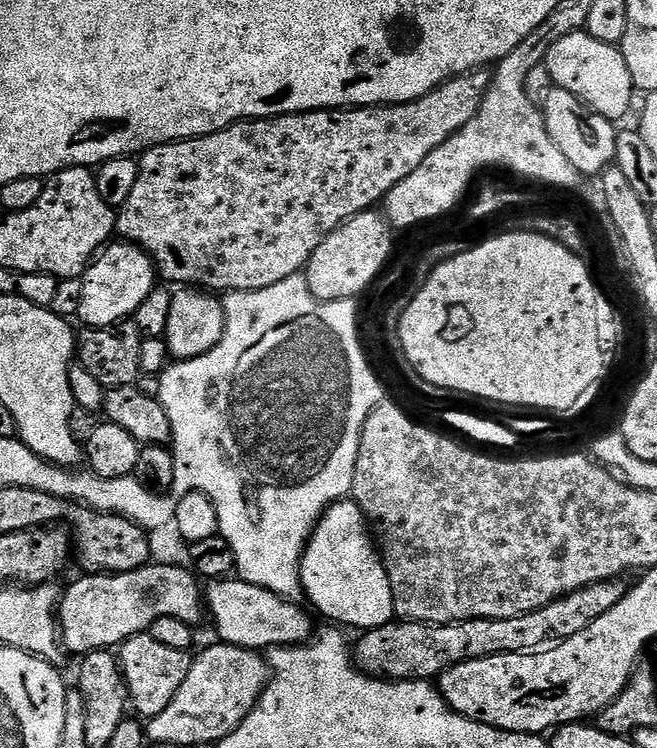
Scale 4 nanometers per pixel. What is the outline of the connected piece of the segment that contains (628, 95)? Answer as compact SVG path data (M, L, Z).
M583 30L571 32L550 46L546 63L555 87L570 90L574 98L578 98L590 110L602 114L602 118L620 122L631 110L634 97L632 79L626 58L622 58L617 45L598 42L598 38L590 38L590 34Z

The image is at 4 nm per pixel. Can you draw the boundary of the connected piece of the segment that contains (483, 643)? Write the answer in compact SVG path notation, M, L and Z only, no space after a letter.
M627 579L607 580L586 586L582 590L574 590L568 596L558 598L530 614L522 614L518 618L478 618L463 620L453 624L423 624L413 620L400 620L386 626L367 629L360 641L354 644L354 663L367 676L378 680L427 680L435 681L450 666L458 666L462 662L470 662L487 656L498 654L518 654L534 652L551 646L562 640L569 640L578 630L586 630L590 622L598 622L602 614L610 614L613 606L618 606L622 598L626 598L630 587Z

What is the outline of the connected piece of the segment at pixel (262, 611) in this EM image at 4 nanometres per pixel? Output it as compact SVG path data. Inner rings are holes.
M239 578L213 579L206 588L206 612L210 620L212 616L212 624L216 627L217 634L220 635L217 637L223 643L233 644L239 648L271 650L286 648L294 644L309 643L313 639L314 628L312 632L312 618L308 614L309 609L304 608L299 608L296 602L291 599L274 594L262 586L254 586L250 582Z

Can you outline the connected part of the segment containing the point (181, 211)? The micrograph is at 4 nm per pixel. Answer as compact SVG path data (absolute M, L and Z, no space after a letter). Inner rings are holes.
M477 70L467 72L464 76L455 76L453 80L447 80L445 84L439 84L435 90L426 93L422 98L411 100L405 104L386 104L383 106L373 106L371 108L337 108L335 110L325 110L322 112L296 112L292 116L270 116L267 120L241 120L240 123L231 124L229 128L224 128L221 132L215 132L209 136L199 136L193 140L175 140L172 144L160 144L157 148L149 148L147 152L139 157L138 163L140 169L138 170L138 182L134 182L134 191L130 193L130 198L126 198L126 202L118 210L115 235L119 237L121 241L139 246L140 249L152 259L153 264L156 265L159 279L167 282L169 285L195 286L197 289L207 290L212 294L266 290L266 286L274 286L274 282L282 282L286 278L303 273L308 267L314 250L318 250L318 246L322 246L322 242L330 233L338 230L345 222L350 218L354 218L360 212L375 209L377 205L387 197L388 192L394 190L394 186L398 186L398 182L402 182L402 178L410 178L410 174L414 174L414 170L418 170L418 166L422 166L422 162L426 162L426 158L430 158L430 154L434 154L434 150L438 150L438 146L442 146L442 142L446 142L451 136L458 134L458 130L462 130L462 126L466 126L466 122L470 122L470 118L474 118L474 114L478 114L478 110L482 106L482 102L488 93L488 87L491 85L492 72L488 70Z

